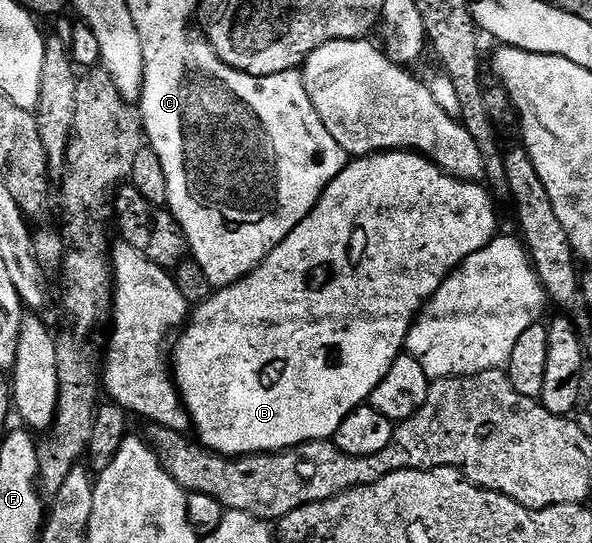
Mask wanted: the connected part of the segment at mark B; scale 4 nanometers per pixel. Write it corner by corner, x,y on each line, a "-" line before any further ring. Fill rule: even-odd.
415,151
380,152
351,160
346,168
340,171
340,175
336,175
336,179
332,179
330,186
322,192
322,198
318,200
314,210
258,264
258,268
250,272
247,277
240,278
234,285
214,291
205,302
199,304
191,312
184,328
177,334
172,345
172,376
177,392
182,394
182,404
186,406
186,411
190,415
193,432
198,432
196,434
197,440
214,453
219,453
221,457
253,457
255,453
276,453
292,449
295,445
304,445
307,441
325,441
333,438
340,423
344,423
344,419
352,410
363,408
369,402
370,396
374,394
374,388
380,383
380,379
384,379
384,375
388,375
388,371
397,357
403,356
406,337
414,325
414,318
422,312
422,308
426,306
426,302
430,300
433,293
441,290
444,279
449,277
459,265
462,265
464,259
476,255
476,251
480,251
489,241
494,240
499,232
498,217
494,214
494,205
496,206
495,198
481,184
454,178
453,175
446,173
445,170
430,161
427,156

